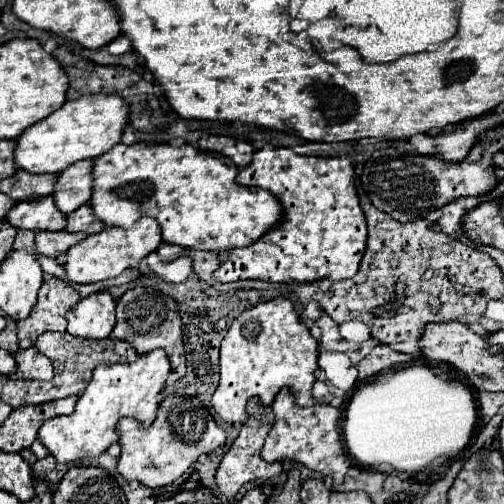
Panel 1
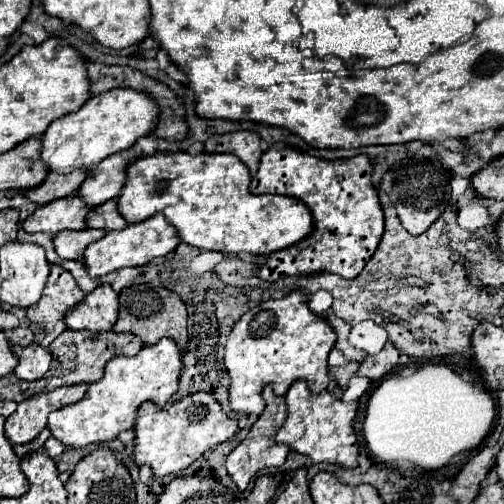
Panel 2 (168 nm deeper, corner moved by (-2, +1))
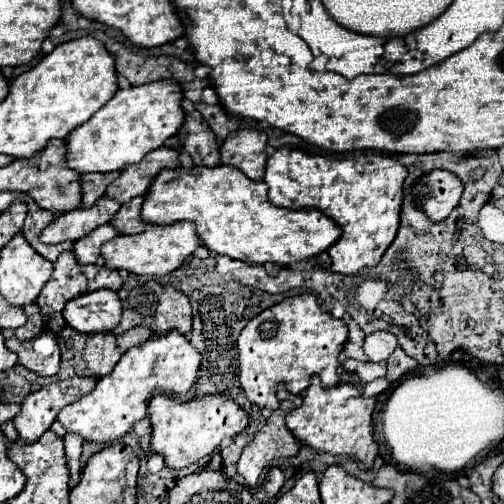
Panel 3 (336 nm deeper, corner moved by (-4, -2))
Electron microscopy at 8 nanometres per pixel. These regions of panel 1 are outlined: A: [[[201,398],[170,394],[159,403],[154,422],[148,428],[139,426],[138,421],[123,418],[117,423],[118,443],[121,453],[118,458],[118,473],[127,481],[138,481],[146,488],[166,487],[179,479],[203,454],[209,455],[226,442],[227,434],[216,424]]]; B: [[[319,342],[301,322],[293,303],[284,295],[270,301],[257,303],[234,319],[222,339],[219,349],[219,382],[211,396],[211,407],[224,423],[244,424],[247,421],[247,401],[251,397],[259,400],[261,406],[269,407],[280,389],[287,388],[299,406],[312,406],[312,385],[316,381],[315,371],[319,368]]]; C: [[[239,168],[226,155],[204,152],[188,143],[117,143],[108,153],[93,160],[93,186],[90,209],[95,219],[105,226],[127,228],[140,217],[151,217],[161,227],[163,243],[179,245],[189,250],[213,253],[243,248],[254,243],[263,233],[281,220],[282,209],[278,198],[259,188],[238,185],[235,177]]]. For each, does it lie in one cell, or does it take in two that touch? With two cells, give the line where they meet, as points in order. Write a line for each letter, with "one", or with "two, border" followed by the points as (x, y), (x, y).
A: one
B: one
C: one

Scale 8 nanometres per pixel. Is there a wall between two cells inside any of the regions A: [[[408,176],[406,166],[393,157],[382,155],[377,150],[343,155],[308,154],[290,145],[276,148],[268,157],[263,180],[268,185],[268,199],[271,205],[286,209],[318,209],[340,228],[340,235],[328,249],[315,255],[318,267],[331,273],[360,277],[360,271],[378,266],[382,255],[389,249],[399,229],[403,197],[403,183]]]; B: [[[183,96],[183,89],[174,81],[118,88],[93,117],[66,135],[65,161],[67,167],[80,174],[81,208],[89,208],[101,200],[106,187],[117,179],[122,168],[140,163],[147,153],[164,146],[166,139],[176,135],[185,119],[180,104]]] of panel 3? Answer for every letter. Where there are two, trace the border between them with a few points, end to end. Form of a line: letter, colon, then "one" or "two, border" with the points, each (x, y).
A: one
B: two, border (118, 172), (93, 171), (80, 174)

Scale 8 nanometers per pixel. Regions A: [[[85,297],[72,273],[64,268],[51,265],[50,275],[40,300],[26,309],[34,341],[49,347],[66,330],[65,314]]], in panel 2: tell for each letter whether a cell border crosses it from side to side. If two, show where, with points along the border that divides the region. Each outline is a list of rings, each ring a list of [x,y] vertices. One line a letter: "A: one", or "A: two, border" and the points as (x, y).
A: one

